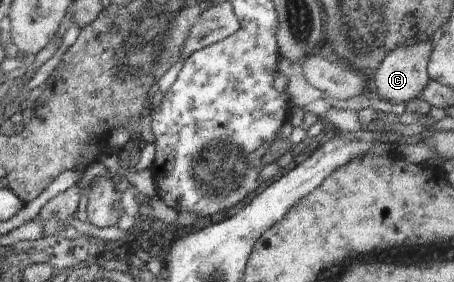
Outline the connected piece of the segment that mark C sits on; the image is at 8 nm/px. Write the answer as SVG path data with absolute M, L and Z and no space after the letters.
M432 40L422 41L414 43L412 46L396 47L388 56L384 57L370 79L371 89L377 92L379 99L398 104L399 102L407 103L419 97L421 90L430 81L427 64L432 52L431 42Z

